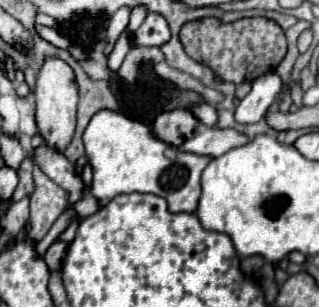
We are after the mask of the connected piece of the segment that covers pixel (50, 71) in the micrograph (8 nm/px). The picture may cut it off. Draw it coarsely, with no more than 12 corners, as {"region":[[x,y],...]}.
{"region":[[48,58],[36,78],[36,124],[64,152],[74,136],[72,68]]}

